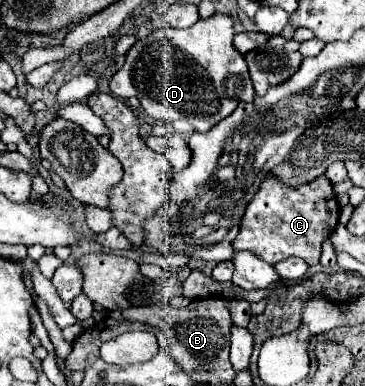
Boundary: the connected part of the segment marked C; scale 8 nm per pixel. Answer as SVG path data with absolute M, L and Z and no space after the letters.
M267 175L247 205L239 235L233 241L235 251L255 251L259 259L275 265L287 257L301 257L309 265L317 265L321 257L321 243L333 233L339 223L339 205L331 183L319 177L307 185L289 187L277 177Z

